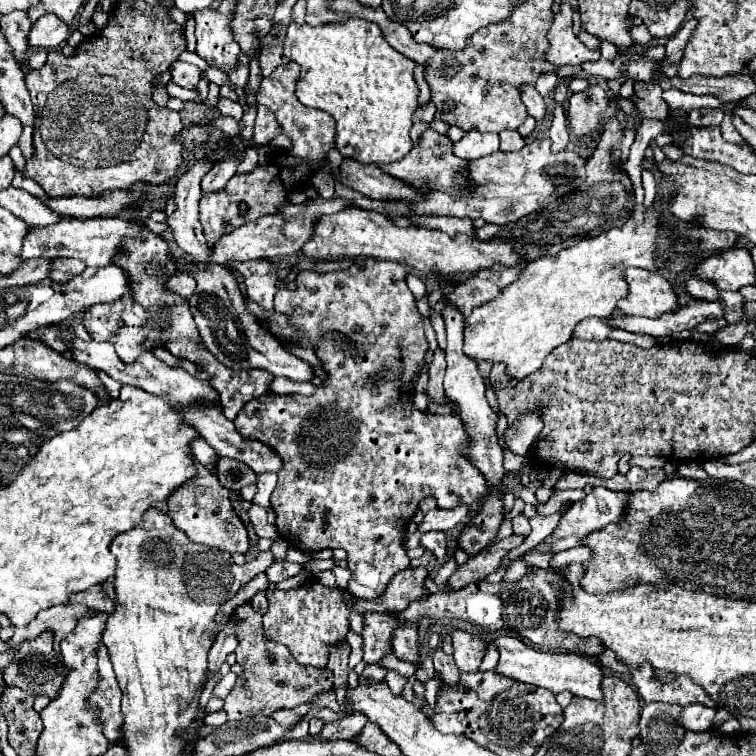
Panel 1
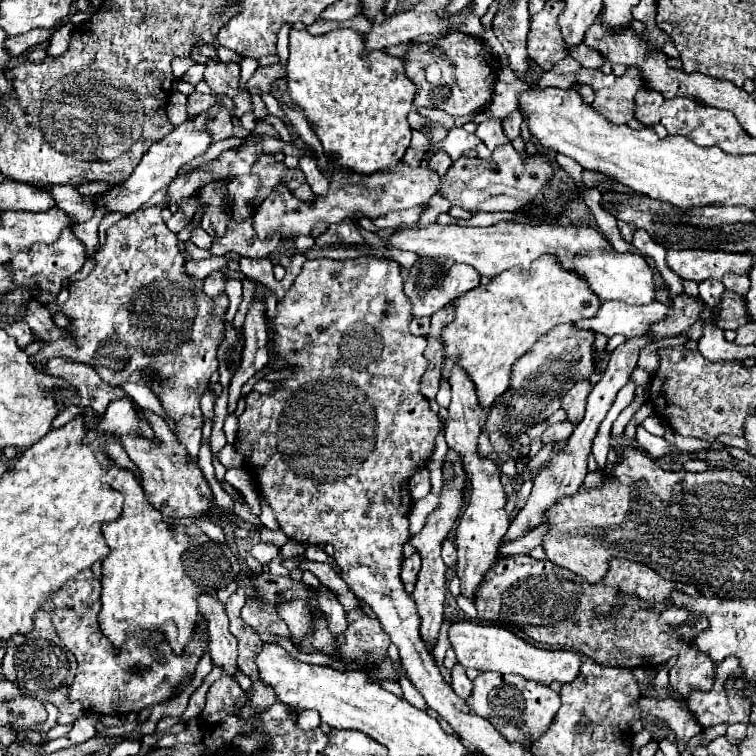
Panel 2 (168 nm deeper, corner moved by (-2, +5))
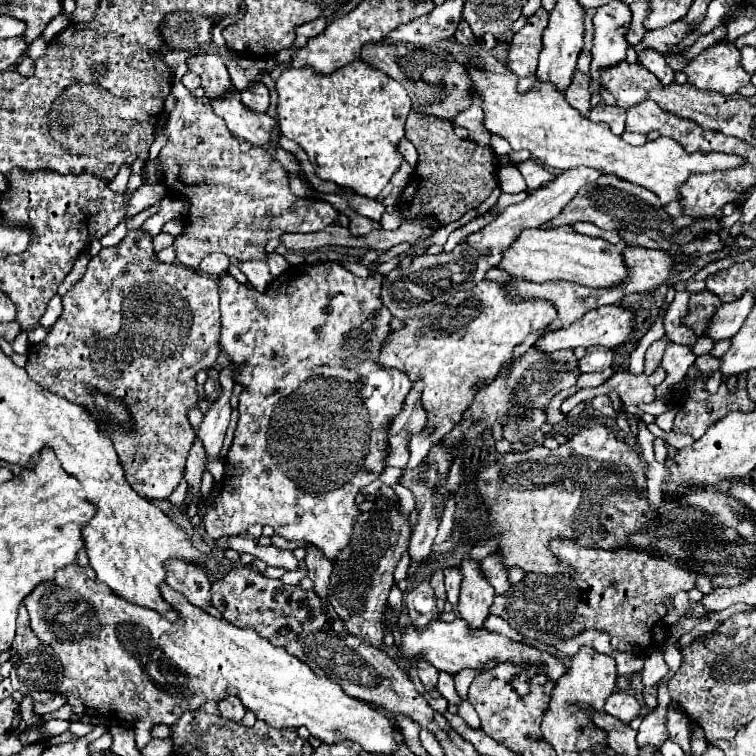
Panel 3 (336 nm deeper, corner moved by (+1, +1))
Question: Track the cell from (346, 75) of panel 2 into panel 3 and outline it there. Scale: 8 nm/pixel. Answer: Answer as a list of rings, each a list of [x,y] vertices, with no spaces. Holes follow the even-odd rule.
[[[354,61],[330,75],[288,67],[276,81],[276,93],[280,131],[308,153],[316,175],[376,199],[402,163],[398,141],[410,113],[404,87],[364,61]]]

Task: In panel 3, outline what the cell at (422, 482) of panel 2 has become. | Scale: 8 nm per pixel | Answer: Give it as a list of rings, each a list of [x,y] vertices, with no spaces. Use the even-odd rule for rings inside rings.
[[[480,281],[472,291],[458,291],[454,293],[446,303],[434,305],[430,315],[424,319],[408,319],[404,321],[406,327],[402,331],[392,331],[386,345],[382,347],[380,365],[402,369],[410,375],[412,381],[424,379],[426,387],[422,393],[422,405],[428,411],[428,423],[422,429],[420,435],[412,435],[408,449],[410,449],[410,461],[408,469],[416,469],[418,463],[428,455],[428,449],[436,445],[446,433],[450,433],[454,427],[464,421],[464,413],[470,409],[470,403],[474,401],[476,393],[480,391],[480,385],[490,385],[490,381],[496,379],[500,369],[512,359],[514,347],[518,347],[530,333],[546,333],[548,325],[556,319],[556,307],[550,301],[544,299],[532,299],[532,301],[516,301],[510,295],[510,289],[506,283],[498,281]]]

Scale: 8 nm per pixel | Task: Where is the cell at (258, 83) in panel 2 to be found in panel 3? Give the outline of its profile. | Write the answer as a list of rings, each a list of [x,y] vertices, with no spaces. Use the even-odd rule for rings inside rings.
[[[264,83],[260,85],[248,85],[244,91],[242,91],[242,103],[254,111],[260,111],[264,113],[270,105],[270,91]]]

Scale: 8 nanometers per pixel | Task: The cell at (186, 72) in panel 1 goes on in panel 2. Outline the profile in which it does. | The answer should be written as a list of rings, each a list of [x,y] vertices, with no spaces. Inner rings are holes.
[[[195,63],[195,65],[193,65],[193,67],[189,67],[189,71],[185,73],[183,81],[191,83],[191,85],[197,85],[197,83],[203,79],[203,71],[205,71],[205,67],[203,67],[203,65],[199,65],[199,63]]]

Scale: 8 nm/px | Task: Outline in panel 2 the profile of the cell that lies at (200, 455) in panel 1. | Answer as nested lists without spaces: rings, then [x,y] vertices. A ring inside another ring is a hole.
[[[127,383],[123,385],[123,389],[127,391],[129,397],[133,397],[133,401],[143,407],[143,409],[149,409],[153,413],[157,413],[159,417],[163,417],[163,409],[161,409],[161,401],[157,397],[151,395],[151,391],[145,387],[145,385],[137,385],[137,383]]]

